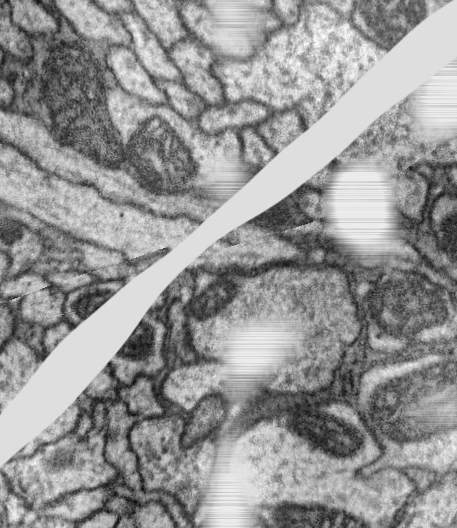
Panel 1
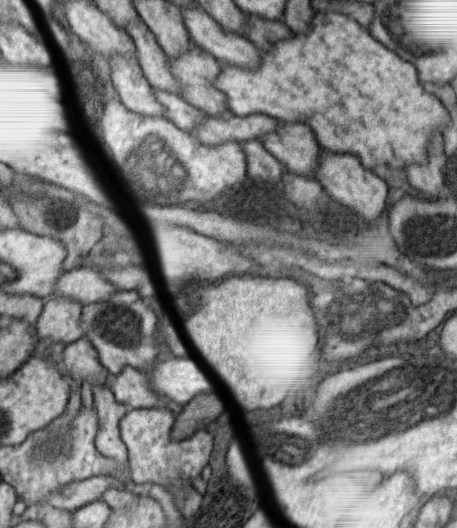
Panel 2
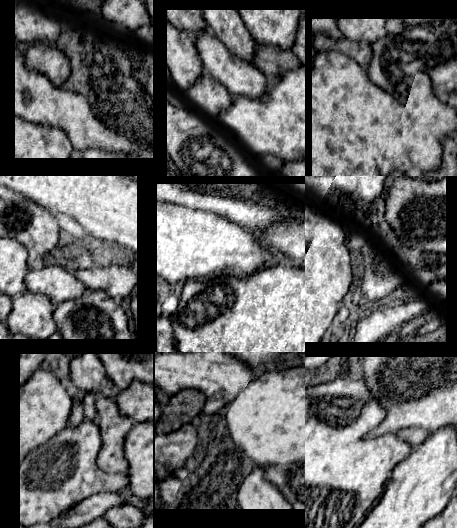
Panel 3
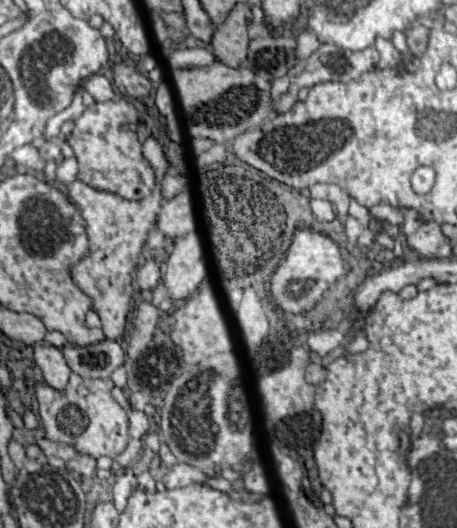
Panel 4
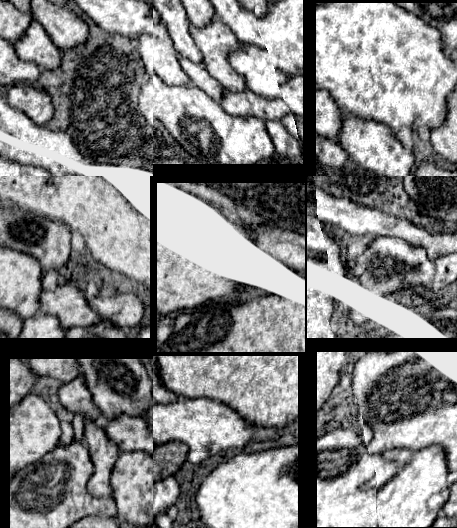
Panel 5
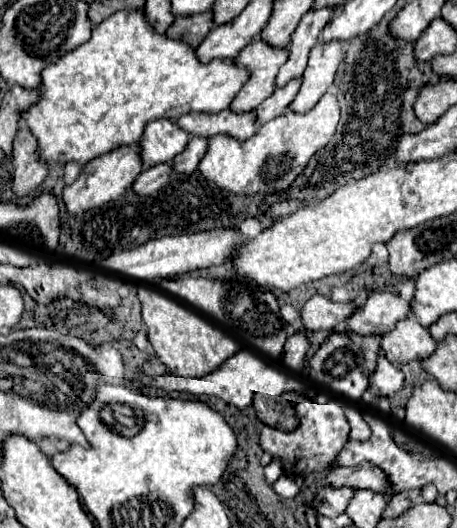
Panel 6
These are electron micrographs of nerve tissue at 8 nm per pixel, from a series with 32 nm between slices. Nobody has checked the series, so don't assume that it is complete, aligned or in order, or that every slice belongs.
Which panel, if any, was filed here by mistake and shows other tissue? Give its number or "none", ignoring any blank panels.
4

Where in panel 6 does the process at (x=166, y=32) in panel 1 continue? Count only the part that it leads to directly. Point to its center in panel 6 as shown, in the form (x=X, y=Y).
(x=289, y=8)

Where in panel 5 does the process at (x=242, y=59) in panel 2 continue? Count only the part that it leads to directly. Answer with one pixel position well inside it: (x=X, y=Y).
(x=249, y=28)

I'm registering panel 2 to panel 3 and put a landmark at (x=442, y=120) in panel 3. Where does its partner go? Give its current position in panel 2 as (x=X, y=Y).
(x=426, y=109)

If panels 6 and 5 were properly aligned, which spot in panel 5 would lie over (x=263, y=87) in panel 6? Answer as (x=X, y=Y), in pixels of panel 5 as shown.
(x=210, y=63)

